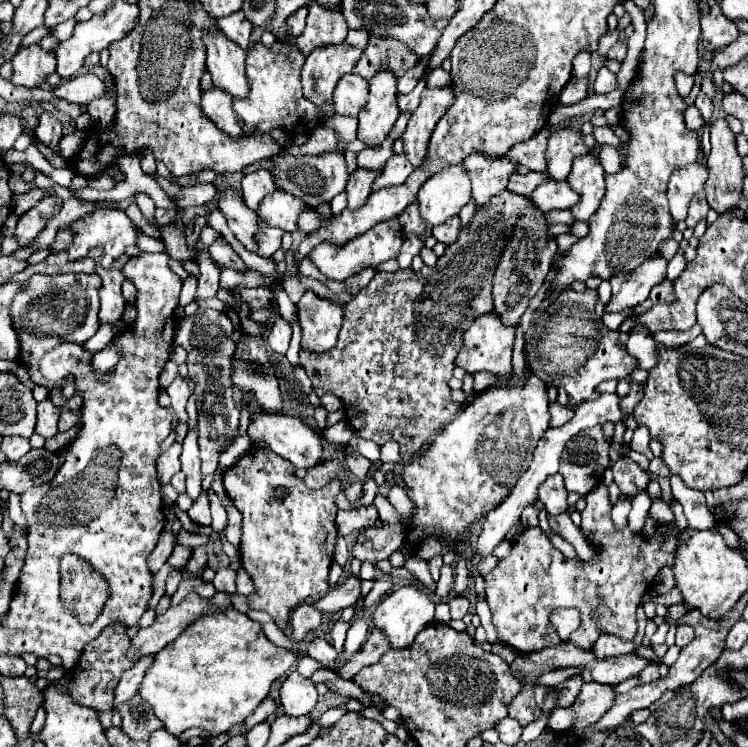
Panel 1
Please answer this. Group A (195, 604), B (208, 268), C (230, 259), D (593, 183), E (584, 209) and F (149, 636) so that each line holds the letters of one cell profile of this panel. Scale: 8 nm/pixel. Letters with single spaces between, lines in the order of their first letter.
A F
B
C
D E

